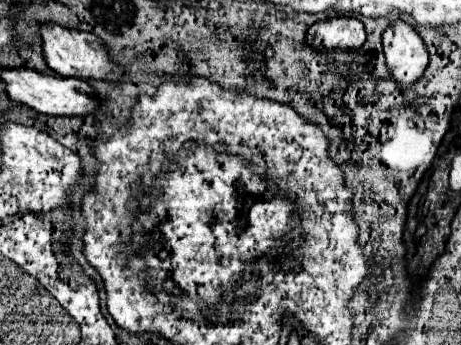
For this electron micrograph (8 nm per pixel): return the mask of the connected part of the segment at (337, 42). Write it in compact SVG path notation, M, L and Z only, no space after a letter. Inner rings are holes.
M329 18L315 22L309 34L319 34L319 44L325 48L361 48L365 42L365 26L357 18Z

